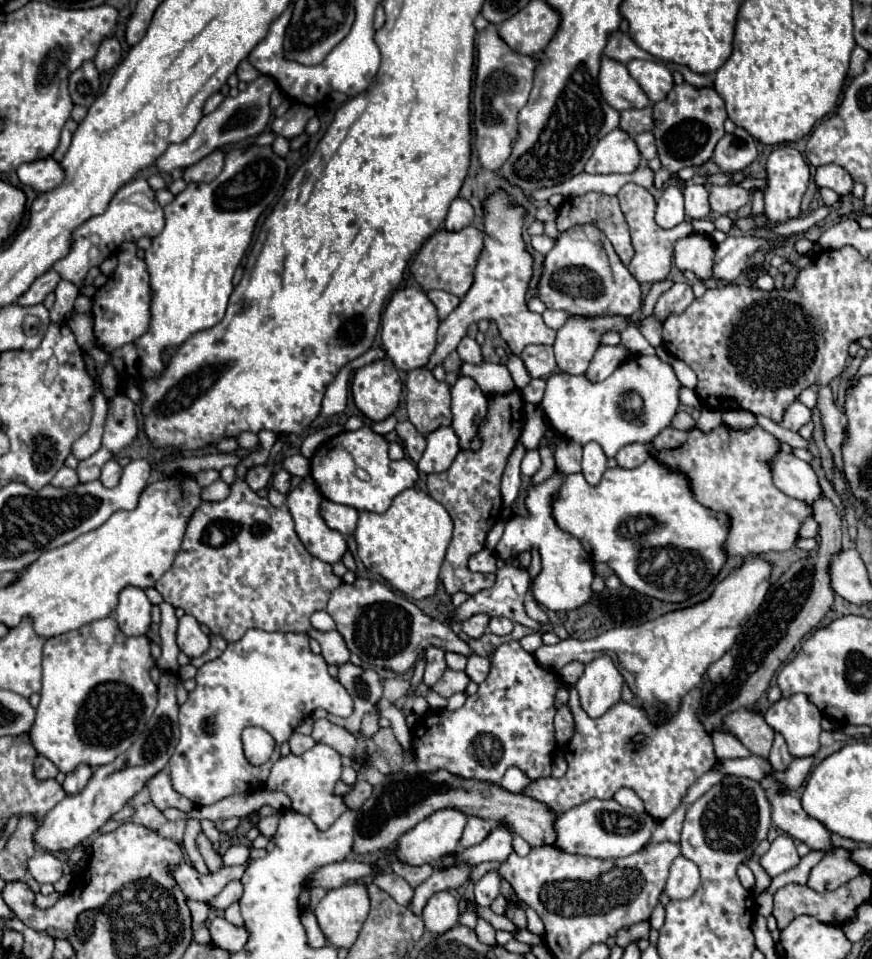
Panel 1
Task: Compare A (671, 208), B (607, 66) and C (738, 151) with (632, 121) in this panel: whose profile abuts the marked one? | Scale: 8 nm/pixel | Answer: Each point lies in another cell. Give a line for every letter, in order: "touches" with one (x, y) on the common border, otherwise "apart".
A: apart
B: touches (635, 108)
C: apart

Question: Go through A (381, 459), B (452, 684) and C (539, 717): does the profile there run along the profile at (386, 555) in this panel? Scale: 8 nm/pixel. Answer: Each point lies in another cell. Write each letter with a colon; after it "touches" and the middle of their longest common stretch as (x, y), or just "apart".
A: touches (389, 506)
B: apart
C: apart

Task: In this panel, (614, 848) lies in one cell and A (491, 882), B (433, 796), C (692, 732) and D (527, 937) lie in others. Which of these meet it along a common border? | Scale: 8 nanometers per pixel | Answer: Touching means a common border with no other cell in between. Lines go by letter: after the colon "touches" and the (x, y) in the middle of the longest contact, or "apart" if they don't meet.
A: apart
B: touches (555, 830)
C: touches (585, 802)
D: apart

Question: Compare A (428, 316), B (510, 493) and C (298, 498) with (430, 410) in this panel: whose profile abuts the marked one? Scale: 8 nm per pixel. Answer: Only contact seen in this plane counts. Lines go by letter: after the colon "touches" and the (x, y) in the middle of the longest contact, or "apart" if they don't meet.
A: touches (414, 369)
B: apart
C: apart

